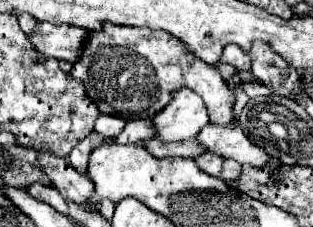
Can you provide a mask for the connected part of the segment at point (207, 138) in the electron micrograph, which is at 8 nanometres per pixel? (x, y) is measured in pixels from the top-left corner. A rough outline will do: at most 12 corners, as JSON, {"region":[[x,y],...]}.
{"region":[[206,125],[196,137],[210,153],[240,165],[272,161],[234,127]]}

